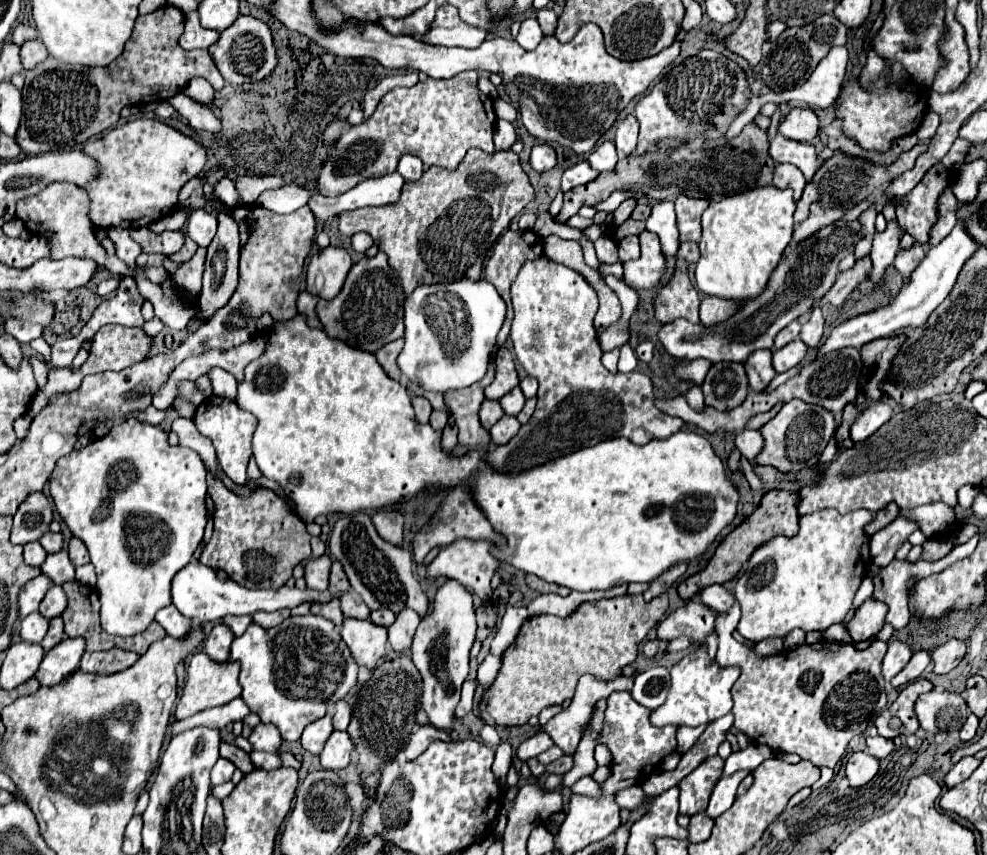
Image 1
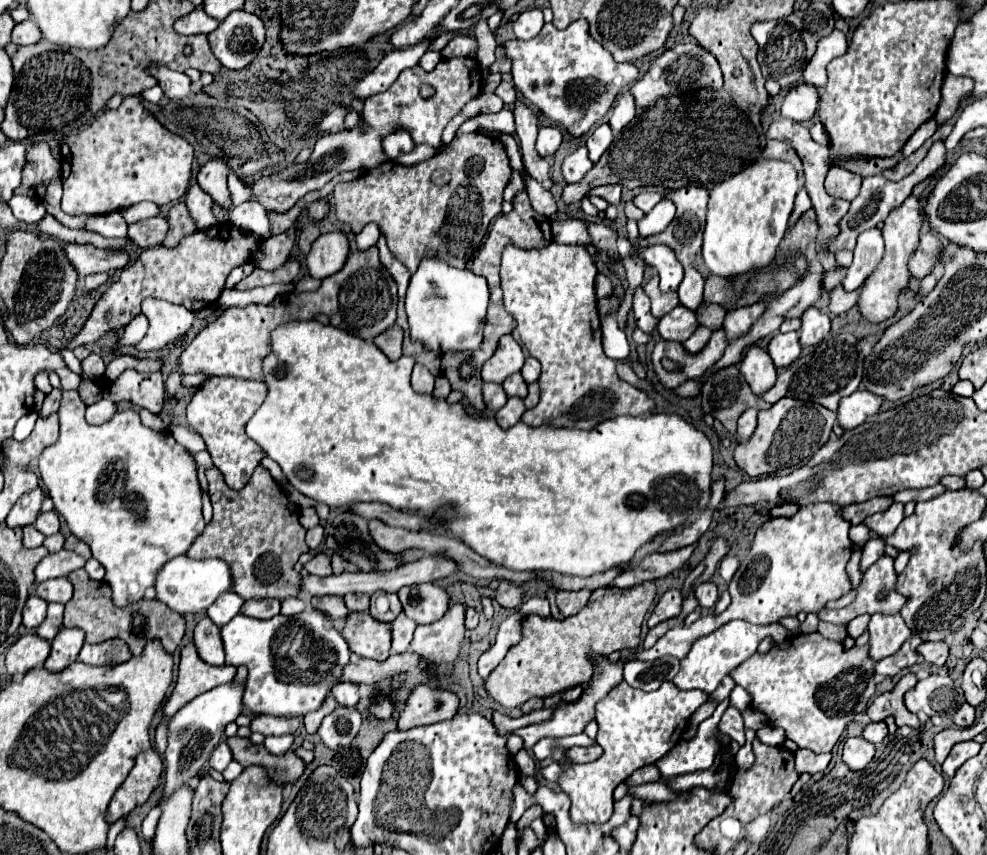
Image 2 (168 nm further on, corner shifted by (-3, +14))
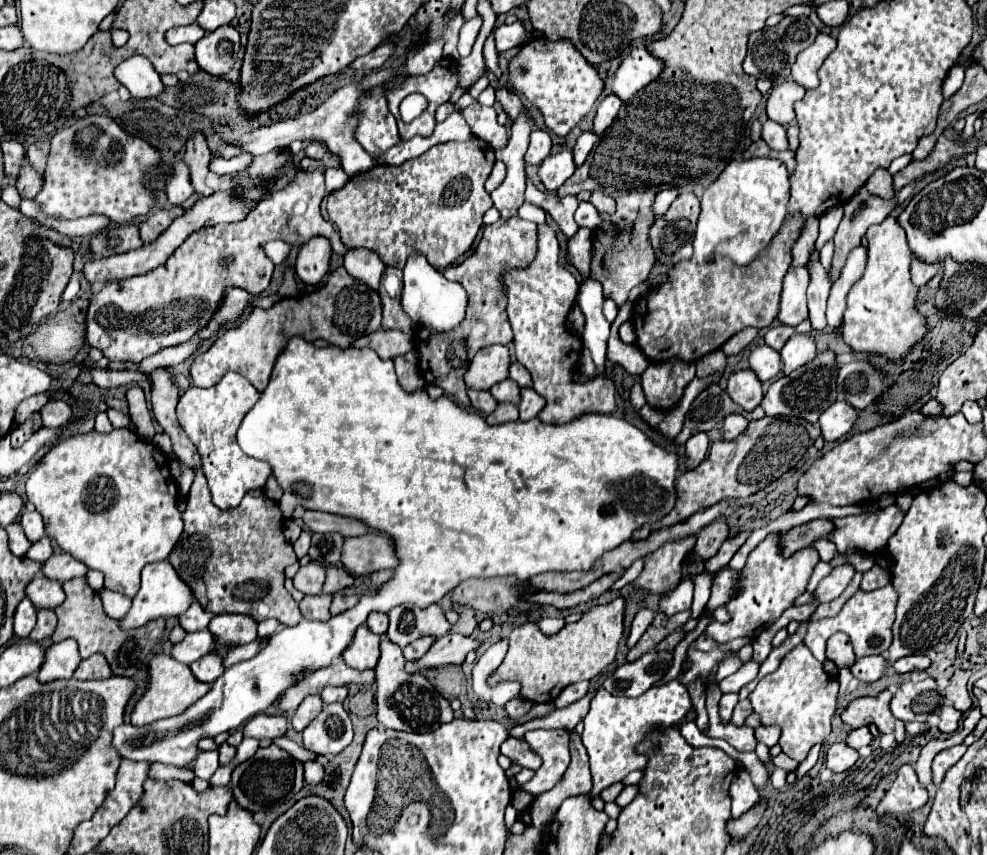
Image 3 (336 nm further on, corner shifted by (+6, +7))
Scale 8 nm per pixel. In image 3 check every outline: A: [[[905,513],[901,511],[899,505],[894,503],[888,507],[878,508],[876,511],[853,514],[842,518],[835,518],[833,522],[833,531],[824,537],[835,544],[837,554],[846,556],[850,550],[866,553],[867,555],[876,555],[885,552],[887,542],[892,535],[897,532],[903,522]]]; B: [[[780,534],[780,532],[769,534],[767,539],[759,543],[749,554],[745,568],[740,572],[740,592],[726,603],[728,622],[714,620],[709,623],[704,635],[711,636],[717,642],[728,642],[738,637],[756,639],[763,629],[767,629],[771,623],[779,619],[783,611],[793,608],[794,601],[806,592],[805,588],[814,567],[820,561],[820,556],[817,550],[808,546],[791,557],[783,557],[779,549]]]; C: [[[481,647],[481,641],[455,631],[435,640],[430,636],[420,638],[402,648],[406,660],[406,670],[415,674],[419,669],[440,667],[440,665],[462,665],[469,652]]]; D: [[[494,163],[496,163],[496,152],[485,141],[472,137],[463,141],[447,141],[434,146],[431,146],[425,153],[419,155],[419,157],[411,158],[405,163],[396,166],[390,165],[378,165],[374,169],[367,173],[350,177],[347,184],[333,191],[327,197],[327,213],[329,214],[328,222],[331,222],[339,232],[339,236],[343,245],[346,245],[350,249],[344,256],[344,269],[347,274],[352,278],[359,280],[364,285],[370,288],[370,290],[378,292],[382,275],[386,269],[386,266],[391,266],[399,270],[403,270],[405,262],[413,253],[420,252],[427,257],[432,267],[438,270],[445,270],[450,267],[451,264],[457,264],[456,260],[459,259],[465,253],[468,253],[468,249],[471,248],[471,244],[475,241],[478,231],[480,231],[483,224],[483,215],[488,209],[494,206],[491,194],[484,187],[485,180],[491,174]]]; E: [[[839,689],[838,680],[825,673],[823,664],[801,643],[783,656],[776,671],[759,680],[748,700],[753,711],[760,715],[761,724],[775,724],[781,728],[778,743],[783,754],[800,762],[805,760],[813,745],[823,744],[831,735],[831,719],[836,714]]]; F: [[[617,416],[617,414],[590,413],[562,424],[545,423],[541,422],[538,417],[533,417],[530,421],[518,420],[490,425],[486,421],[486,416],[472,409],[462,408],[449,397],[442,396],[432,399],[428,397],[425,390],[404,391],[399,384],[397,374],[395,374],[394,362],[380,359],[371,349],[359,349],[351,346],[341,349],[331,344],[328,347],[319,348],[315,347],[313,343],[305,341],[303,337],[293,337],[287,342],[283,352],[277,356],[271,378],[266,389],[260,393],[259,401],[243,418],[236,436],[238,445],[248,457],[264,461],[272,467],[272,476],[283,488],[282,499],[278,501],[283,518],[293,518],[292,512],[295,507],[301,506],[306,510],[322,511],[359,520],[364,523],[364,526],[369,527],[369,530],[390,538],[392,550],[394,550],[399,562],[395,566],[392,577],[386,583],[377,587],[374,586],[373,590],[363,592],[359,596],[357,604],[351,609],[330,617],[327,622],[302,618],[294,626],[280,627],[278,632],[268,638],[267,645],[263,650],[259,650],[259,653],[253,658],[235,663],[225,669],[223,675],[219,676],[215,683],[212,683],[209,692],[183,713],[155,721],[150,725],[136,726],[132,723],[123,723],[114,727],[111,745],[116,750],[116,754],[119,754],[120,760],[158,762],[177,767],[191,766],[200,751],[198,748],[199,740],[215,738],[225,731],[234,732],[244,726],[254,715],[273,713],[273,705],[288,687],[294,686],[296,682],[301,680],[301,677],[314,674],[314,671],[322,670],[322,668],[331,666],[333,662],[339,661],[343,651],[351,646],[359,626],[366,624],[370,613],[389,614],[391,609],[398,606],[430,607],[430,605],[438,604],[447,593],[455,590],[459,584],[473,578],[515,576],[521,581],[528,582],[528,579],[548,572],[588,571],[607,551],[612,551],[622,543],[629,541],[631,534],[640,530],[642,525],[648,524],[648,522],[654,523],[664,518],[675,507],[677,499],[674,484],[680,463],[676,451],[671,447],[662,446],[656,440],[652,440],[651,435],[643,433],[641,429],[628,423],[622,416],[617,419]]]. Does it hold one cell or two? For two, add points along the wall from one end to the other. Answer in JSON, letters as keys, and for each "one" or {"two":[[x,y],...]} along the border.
{"A":"one","B":"one","C":{"two":[[435,640],[421,657],[406,662]]},"D":{"two":[[350,250],[360,247],[370,249],[386,265]]},"E":"one","F":"one"}

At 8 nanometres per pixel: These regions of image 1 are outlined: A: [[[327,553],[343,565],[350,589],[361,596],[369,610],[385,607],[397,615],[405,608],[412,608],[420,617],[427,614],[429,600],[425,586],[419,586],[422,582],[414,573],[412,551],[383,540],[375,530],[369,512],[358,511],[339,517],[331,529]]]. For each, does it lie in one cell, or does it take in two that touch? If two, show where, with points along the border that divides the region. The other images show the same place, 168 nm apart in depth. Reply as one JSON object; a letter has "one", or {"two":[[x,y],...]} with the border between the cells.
{"A":"one"}

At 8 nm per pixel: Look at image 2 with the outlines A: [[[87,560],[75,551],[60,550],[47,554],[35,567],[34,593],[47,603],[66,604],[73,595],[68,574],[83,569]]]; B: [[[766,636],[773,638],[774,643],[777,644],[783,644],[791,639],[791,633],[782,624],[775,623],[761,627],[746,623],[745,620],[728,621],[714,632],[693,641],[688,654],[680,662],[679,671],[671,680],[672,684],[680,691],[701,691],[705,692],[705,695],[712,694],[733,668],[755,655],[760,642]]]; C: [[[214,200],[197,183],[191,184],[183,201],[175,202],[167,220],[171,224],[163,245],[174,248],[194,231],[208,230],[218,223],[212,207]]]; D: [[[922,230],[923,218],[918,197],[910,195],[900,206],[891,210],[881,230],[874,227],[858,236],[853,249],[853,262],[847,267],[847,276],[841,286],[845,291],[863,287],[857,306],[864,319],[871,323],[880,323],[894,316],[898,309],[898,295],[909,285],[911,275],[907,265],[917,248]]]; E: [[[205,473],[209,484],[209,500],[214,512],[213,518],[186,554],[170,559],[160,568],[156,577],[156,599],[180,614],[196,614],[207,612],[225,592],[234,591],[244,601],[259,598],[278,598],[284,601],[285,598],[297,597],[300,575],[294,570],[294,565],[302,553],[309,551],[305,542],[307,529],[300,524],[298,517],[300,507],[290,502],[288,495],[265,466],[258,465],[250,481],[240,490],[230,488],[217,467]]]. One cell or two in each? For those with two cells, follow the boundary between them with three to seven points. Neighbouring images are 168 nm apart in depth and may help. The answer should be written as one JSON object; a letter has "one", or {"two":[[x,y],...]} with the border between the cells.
{"A":{"two":[[66,577],[53,577],[35,585]]},"B":"one","C":{"two":[[183,201],[190,216],[196,230]]},"D":{"two":[[882,230],[884,242],[883,255],[877,266],[864,281],[863,286]]},"E":{"two":[[185,554],[193,558],[215,556],[223,559],[234,578],[234,590]]}}

